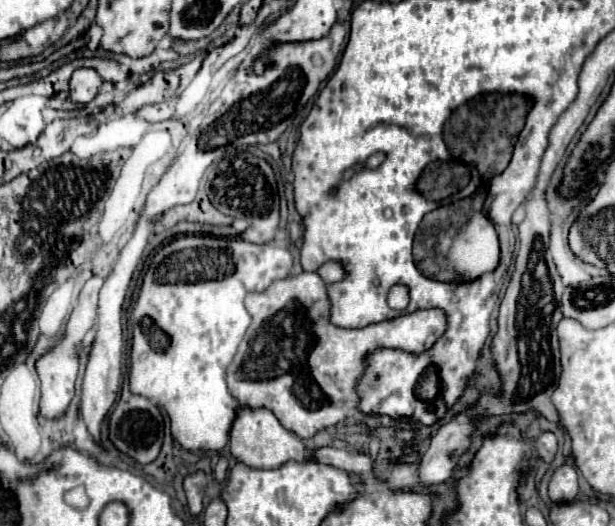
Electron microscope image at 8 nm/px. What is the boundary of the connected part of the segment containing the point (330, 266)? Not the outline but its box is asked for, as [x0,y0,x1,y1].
[316,261,344,283]

